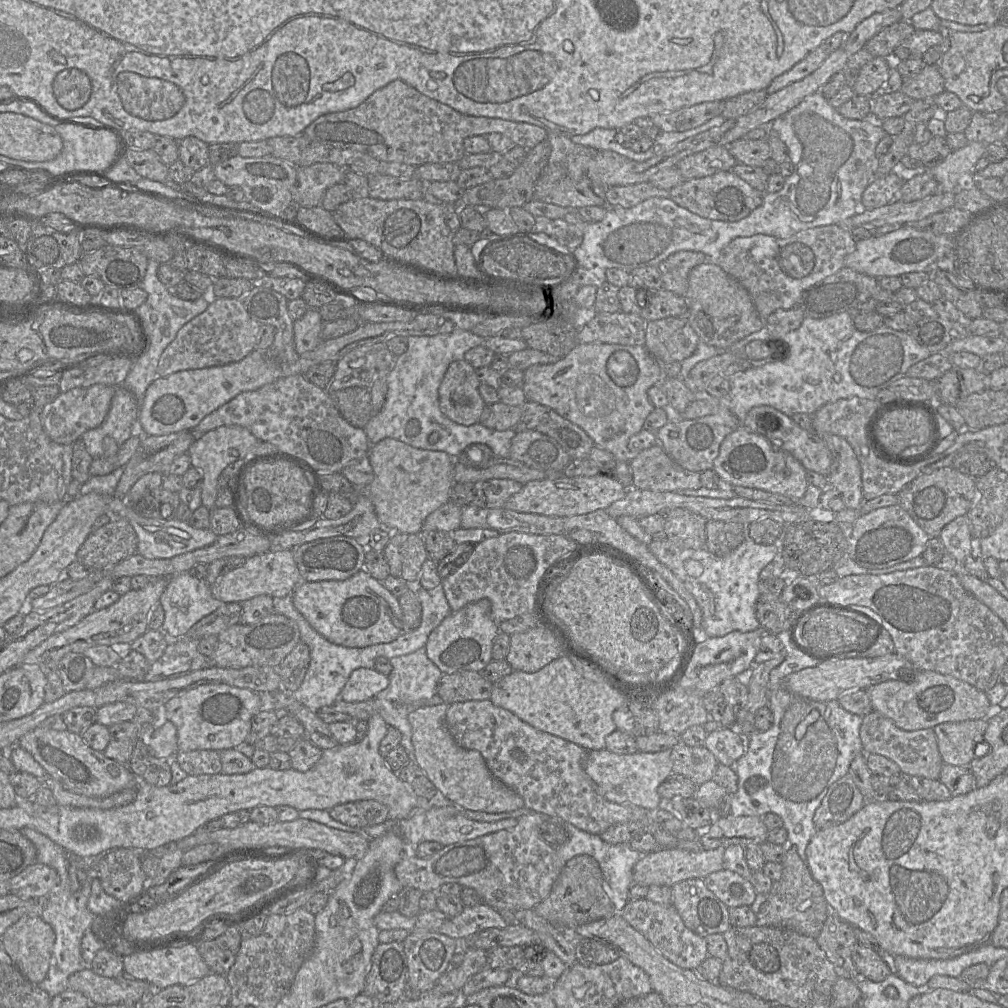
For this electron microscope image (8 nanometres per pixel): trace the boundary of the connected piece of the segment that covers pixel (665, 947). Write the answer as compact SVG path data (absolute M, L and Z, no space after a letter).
M647 898L629 900L621 911L621 916L678 967L695 970L709 957L706 939L686 927L673 905L660 905Z

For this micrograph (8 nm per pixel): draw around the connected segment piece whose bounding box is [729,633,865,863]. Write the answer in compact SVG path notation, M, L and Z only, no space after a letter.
M783 633L777 635L785 649L785 659L769 675L768 707L773 712L771 727L763 732L755 732L747 739L747 750L734 765L738 776L738 790L730 795L731 816L759 816L772 812L783 820L783 827L788 832L788 841L797 849L801 859L807 863L806 848L817 831L813 817L830 786L848 774L852 760L863 751L860 739L860 726L863 717L846 711L837 700L814 701L797 696L782 685L783 679L805 668L815 667L820 659L809 656L799 648L788 644Z

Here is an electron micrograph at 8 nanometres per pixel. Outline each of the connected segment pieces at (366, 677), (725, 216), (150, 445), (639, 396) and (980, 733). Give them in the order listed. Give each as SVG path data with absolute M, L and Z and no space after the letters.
M358 668L349 676L339 695L339 700L355 703L373 699L377 693L387 688L388 685L388 676L374 669Z
M722 171L711 176L683 180L670 191L670 198L692 213L711 220L739 221L747 217L762 202L764 193L753 188L735 172Z
M192 431L162 436L143 435L138 449L123 466L123 474L113 496L124 497L137 480L147 473L167 474L173 460L187 453L194 440Z
M576 343L556 362L524 370L521 388L527 401L551 408L582 428L595 447L610 452L616 460L614 478L629 490L633 487L628 442L654 410L647 392L663 378L662 364L644 346Z
M987 719L945 722L932 728L942 761L953 766L969 766L975 747L984 741Z

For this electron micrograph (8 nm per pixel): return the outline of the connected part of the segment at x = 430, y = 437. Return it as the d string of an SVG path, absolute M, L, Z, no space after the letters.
M464 330L435 336L409 336L406 351L396 357L388 375L385 403L364 427L370 448L382 439L394 438L417 448L446 452L456 459L468 446L484 444L492 450L494 457L509 458L515 429L497 431L480 423L464 426L450 420L439 406L439 386L450 363L462 360L469 349L483 342L482 337Z

